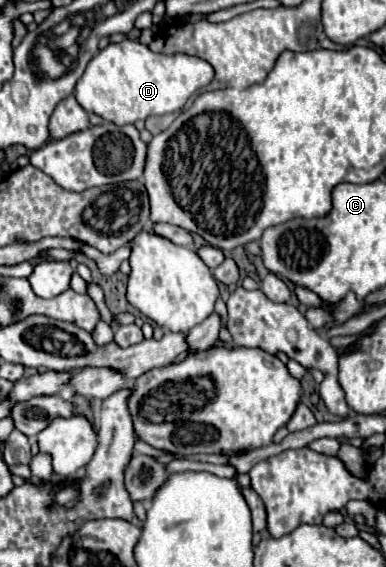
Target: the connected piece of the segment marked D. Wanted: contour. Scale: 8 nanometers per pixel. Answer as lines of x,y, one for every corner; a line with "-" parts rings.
124,39
122,43
110,43
92,57
84,75
76,83
74,97
86,111
100,115
114,125
128,125
150,115
180,111
188,97
210,83
212,75
212,65
204,59
180,53
154,53
140,41

